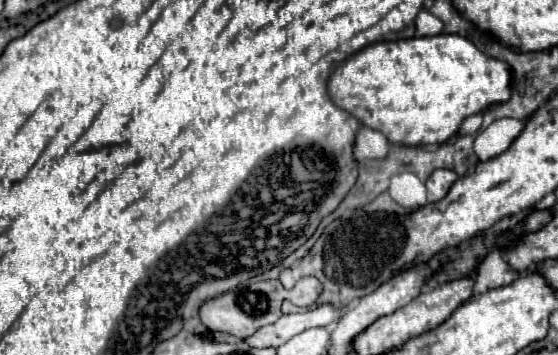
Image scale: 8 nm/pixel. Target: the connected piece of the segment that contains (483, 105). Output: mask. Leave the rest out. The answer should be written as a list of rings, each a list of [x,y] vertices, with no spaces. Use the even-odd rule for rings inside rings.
[[[458,34],[384,40],[338,64],[328,78],[328,96],[338,108],[352,112],[364,126],[382,132],[392,144],[442,144],[458,132],[464,118],[510,98],[510,68],[506,62],[482,54],[468,38]]]

